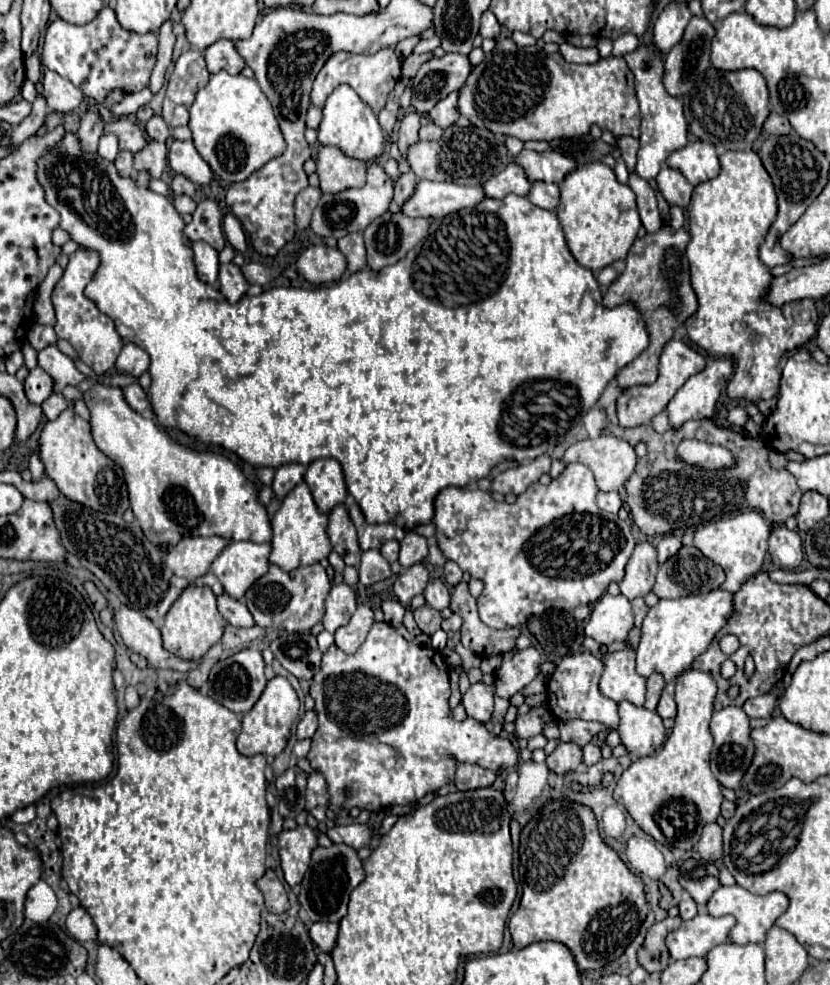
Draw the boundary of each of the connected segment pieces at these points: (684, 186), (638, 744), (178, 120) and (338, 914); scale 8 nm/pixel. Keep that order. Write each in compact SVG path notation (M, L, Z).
M665 165L657 175L657 185L659 185L663 197L667 199L667 203L679 205L679 207L687 207L689 205L689 199L691 199L691 193L693 193L693 185L677 169L671 169L671 167Z
M629 701L619 703L619 735L621 743L629 753L637 757L645 757L655 753L657 747L665 741L665 725L657 711L649 711L645 707L637 707Z
M177 105L173 109L173 117L171 117L171 127L179 127L179 125L187 125L189 123L189 111L185 105Z
M333 843L331 847L315 847L311 853L311 871L305 873L299 893L299 903L309 915L311 923L317 921L339 923L347 913L351 891L363 881L363 877L365 871L361 867L361 859L357 857L357 851L351 849L349 845Z

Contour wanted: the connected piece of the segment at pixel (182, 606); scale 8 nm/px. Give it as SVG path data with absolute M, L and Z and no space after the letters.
M189 585L175 599L175 603L171 605L171 609L163 619L163 627L161 627L163 647L183 659L201 659L211 649L211 645L221 639L223 629L225 629L225 621L217 611L215 593L205 585L203 587Z

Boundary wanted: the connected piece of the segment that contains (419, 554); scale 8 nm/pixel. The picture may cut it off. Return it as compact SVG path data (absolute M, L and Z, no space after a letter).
M407 531L401 541L401 555L398 562L407 569L415 563L421 563L427 557L427 539L415 531Z

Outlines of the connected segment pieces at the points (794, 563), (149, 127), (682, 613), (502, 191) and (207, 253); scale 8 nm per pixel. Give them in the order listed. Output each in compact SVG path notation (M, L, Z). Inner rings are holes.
M785 525L775 527L769 537L769 555L773 565L781 567L799 567L803 553L801 553L801 537L795 531L789 531Z
M155 115L147 121L145 125L145 133L149 139L155 139L155 141L165 141L169 137L169 125L163 121L163 117Z
M713 589L701 595L689 595L681 599L661 599L649 609L643 621L643 635L637 647L637 673L649 677L653 671L663 673L665 681L675 679L681 671L707 649L717 631L725 627L733 613L733 593L725 589Z
M509 163L499 175L487 179L483 183L483 193L493 199L503 199L507 193L527 195L531 189L531 181L515 163Z
M197 241L197 243L191 243L193 247L193 253L195 253L195 267L197 267L197 277L203 281L203 283L217 283L217 273L219 273L219 253L203 243L203 241Z

